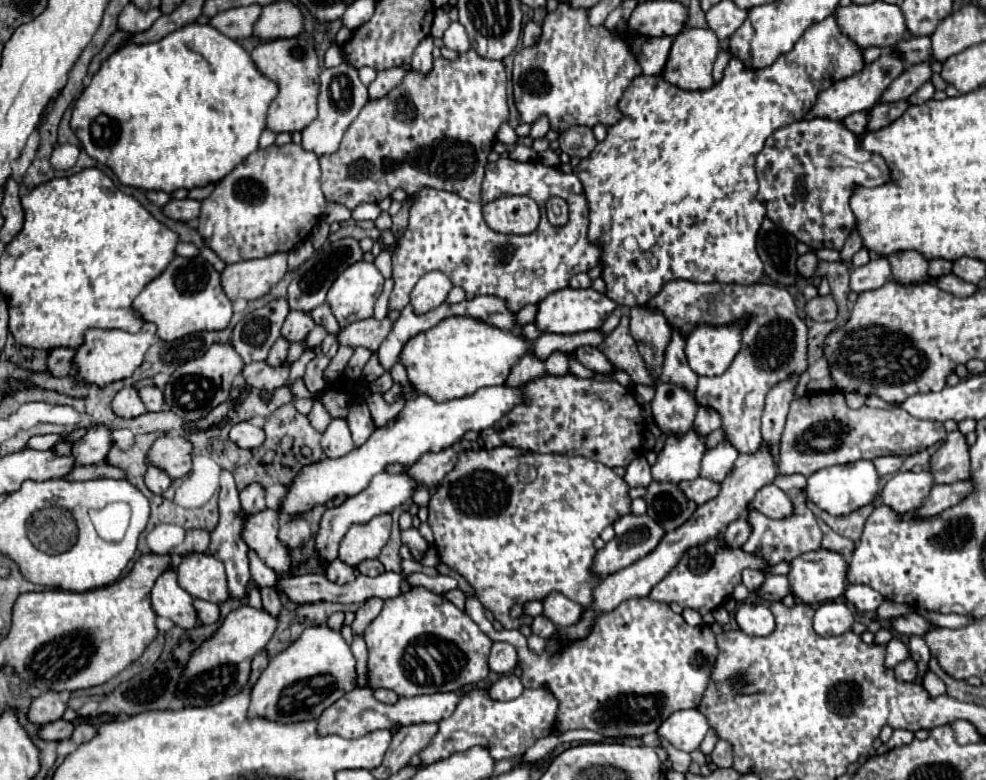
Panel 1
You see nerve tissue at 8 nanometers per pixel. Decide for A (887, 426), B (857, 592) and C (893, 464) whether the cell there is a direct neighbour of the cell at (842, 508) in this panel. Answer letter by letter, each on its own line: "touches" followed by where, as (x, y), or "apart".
A: touches (840, 463)
B: apart
C: touches (875, 469)

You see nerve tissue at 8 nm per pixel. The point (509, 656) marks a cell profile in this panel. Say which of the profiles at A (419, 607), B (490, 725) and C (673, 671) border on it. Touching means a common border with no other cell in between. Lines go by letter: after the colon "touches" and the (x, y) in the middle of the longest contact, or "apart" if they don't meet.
A: touches (488, 657)
B: apart
C: touches (512, 646)

